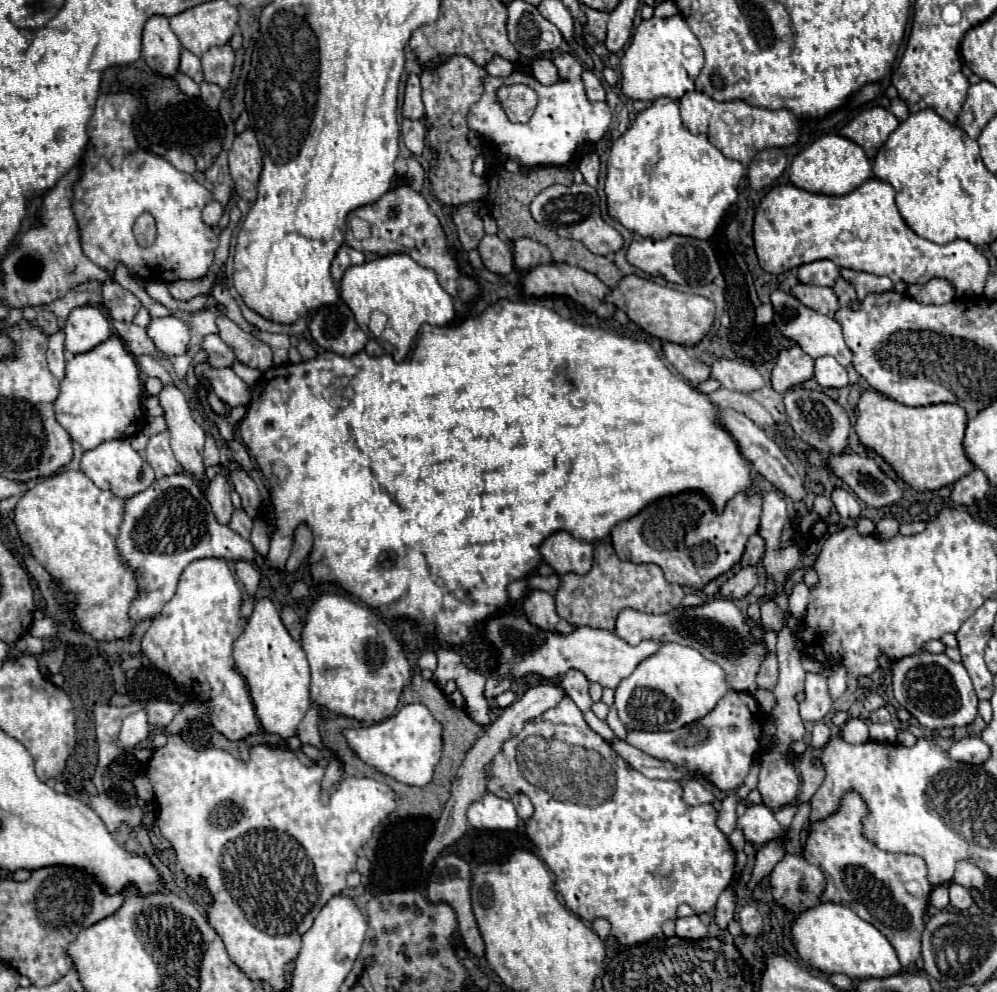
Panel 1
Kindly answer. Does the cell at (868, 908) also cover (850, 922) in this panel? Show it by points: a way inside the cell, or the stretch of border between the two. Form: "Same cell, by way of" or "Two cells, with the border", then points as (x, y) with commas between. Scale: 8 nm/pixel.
Two cells, with the border (821, 902), (831, 901), (832, 903), (846, 905), (858, 917), (874, 925), (878, 931), (881, 931), (888, 938), (892, 947), (896, 950), (903, 969)

